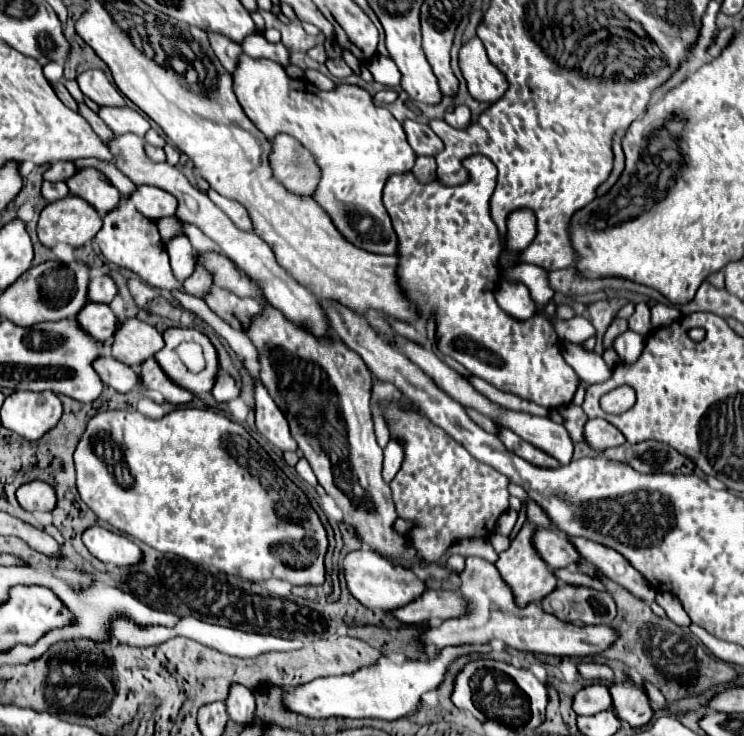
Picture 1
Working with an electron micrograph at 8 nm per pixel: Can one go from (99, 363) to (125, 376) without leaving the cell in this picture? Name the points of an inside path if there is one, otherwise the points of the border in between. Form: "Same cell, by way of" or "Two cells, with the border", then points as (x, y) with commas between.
Same cell, by way of (114, 370)

